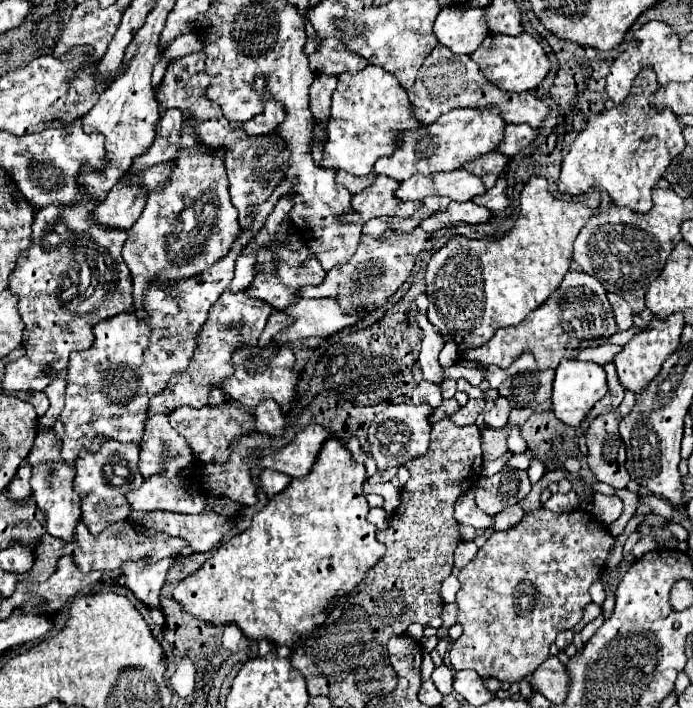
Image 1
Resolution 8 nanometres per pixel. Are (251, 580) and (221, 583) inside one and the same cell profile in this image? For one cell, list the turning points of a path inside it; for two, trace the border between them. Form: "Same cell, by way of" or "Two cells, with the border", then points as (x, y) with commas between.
Same cell, by way of (236, 587)

